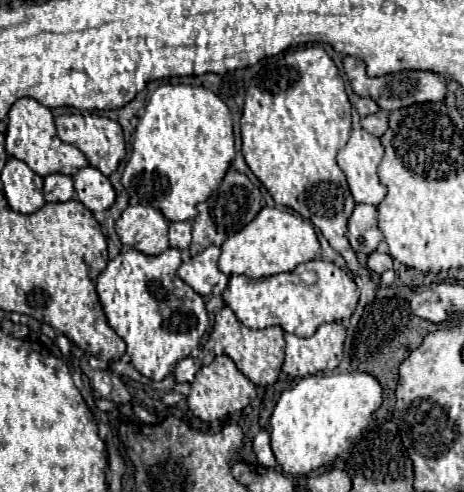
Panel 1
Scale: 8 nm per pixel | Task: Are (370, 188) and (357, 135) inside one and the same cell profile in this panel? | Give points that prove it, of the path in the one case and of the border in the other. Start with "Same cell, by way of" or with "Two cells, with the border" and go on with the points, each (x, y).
Same cell, by way of (366, 188), (363, 174), (353, 158)

